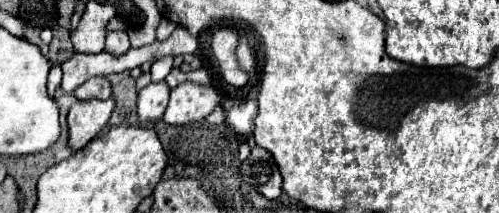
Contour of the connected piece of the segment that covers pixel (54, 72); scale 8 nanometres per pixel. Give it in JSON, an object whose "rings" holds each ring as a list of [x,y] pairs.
{"rings":[[[52,67],[50,69],[50,75],[48,75],[48,93],[54,97],[54,91],[60,87],[60,79],[62,79],[62,71],[60,67]]]}

